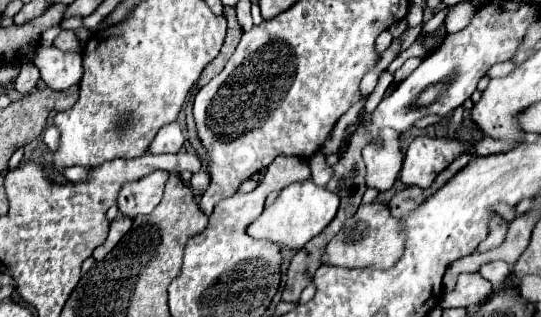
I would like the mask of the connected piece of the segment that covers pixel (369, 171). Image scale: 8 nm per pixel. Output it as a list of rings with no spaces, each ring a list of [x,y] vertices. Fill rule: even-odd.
[[[384,131],[384,147],[368,145],[362,151],[366,163],[366,187],[374,187],[380,193],[388,191],[402,169],[402,151],[400,151],[400,137],[394,131]]]

